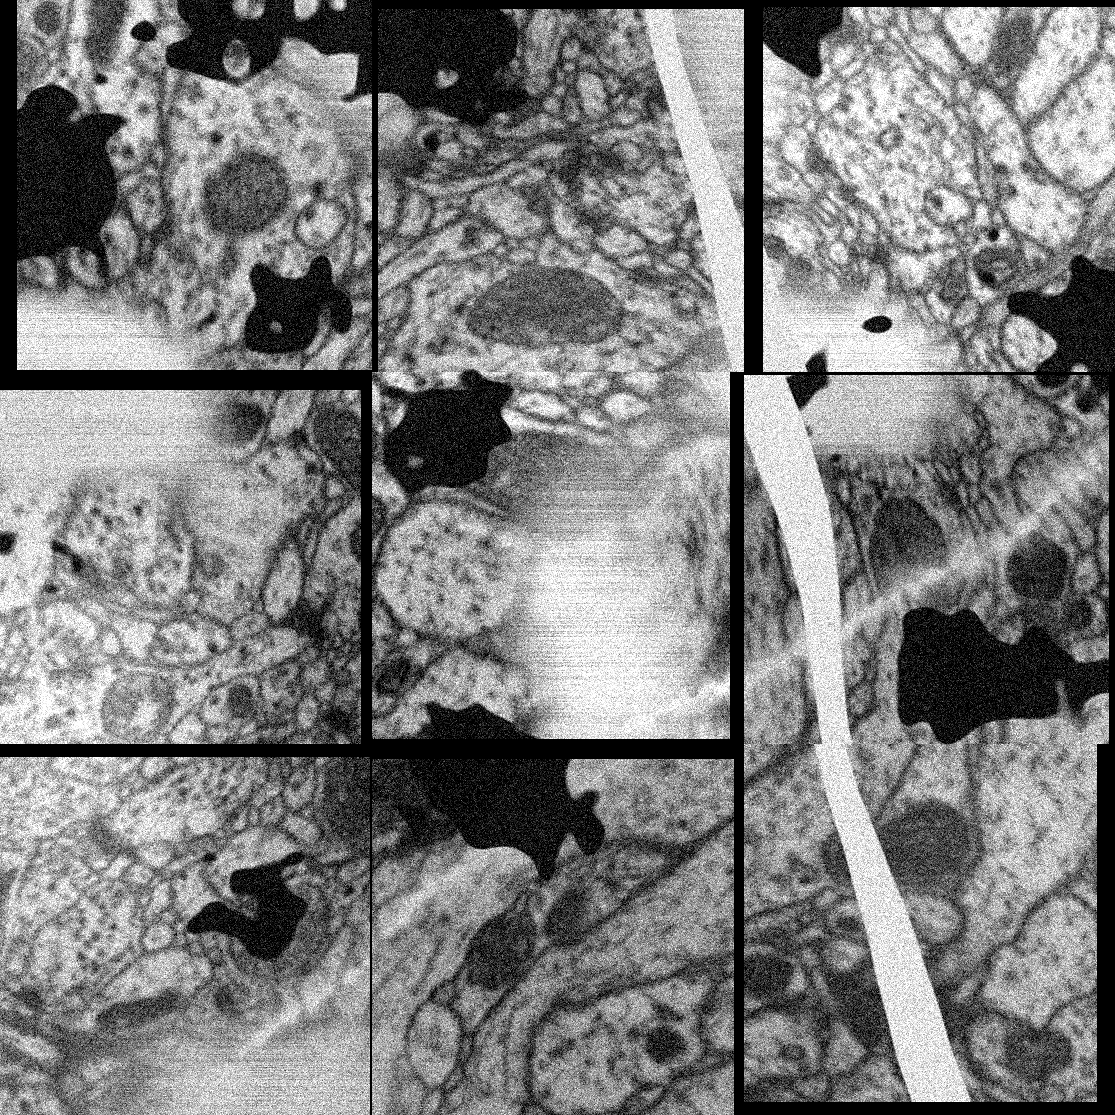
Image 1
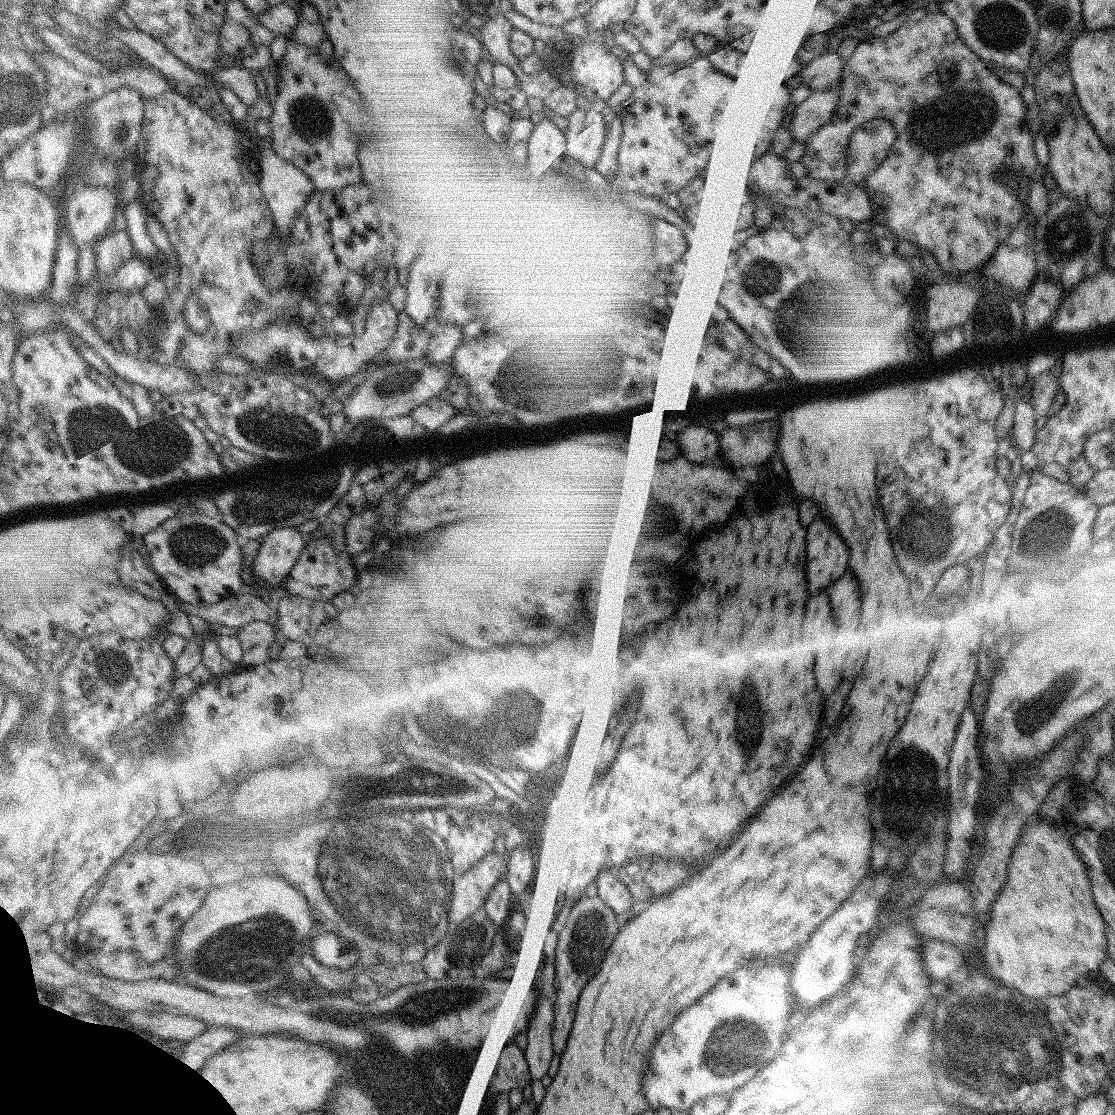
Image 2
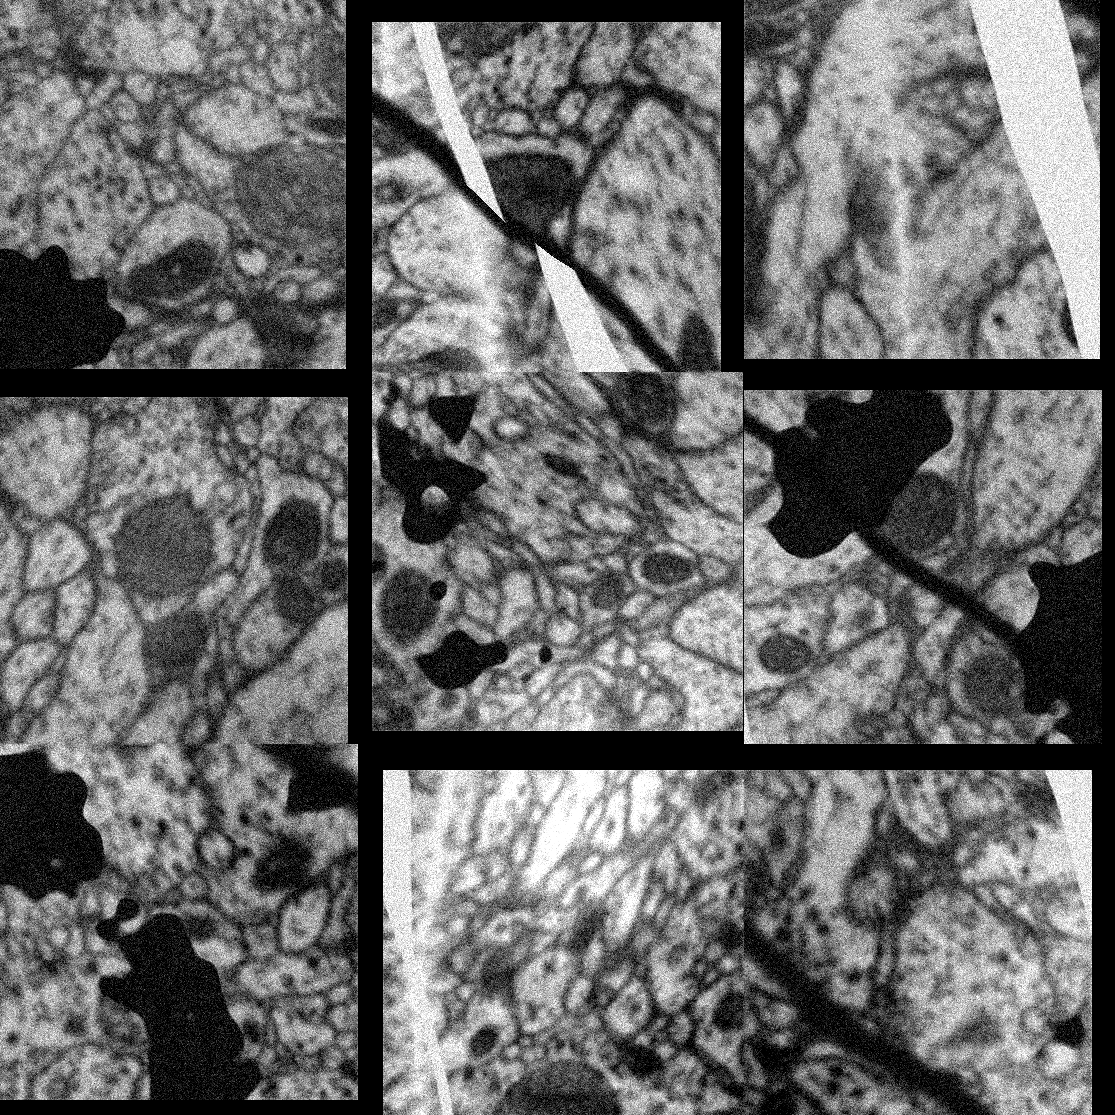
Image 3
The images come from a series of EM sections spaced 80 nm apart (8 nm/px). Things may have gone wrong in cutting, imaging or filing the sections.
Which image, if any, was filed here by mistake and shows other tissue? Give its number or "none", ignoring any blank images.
none

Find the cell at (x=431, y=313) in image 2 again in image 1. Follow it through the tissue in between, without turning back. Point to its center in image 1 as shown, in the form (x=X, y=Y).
(x=414, y=226)

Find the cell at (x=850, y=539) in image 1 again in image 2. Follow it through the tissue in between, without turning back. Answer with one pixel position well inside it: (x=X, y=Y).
(x=828, y=563)

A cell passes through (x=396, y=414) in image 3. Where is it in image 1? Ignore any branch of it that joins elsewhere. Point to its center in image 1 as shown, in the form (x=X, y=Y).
(x=796, y=145)

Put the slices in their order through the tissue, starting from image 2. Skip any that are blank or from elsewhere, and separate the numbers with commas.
2, 3, 1

